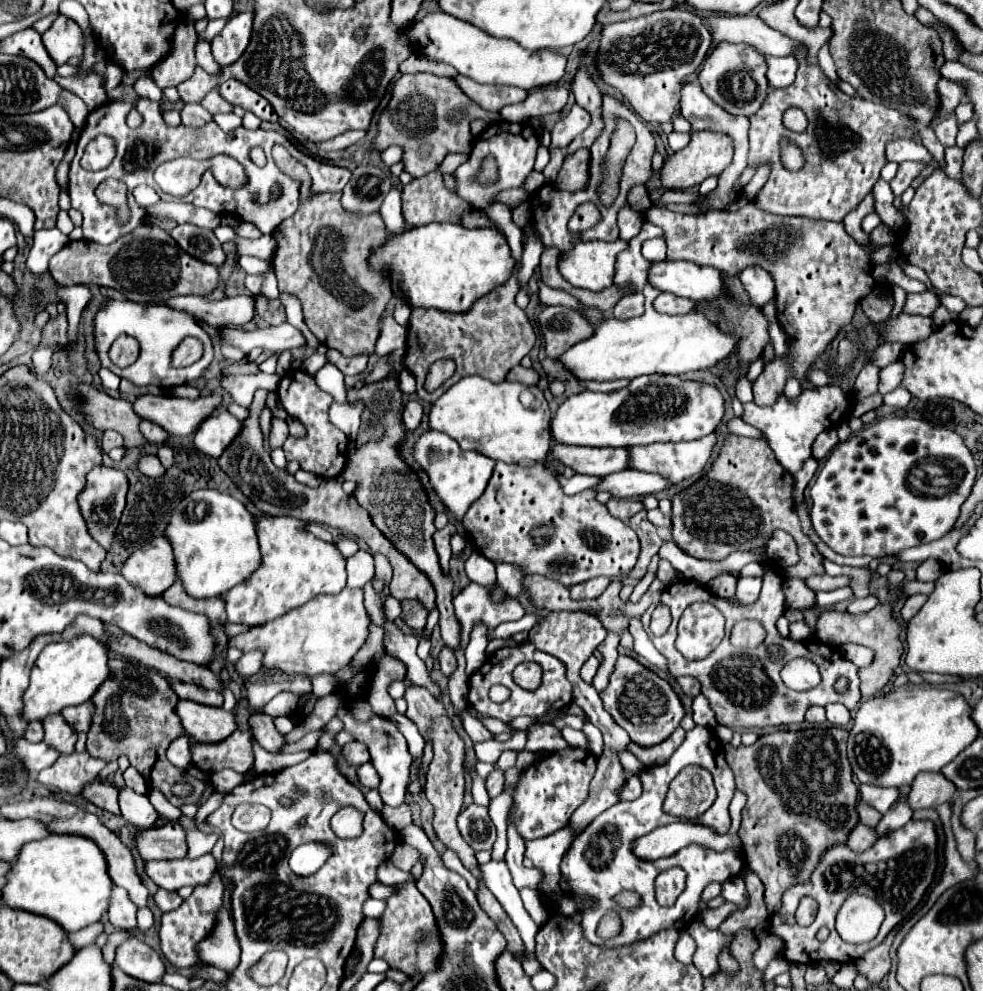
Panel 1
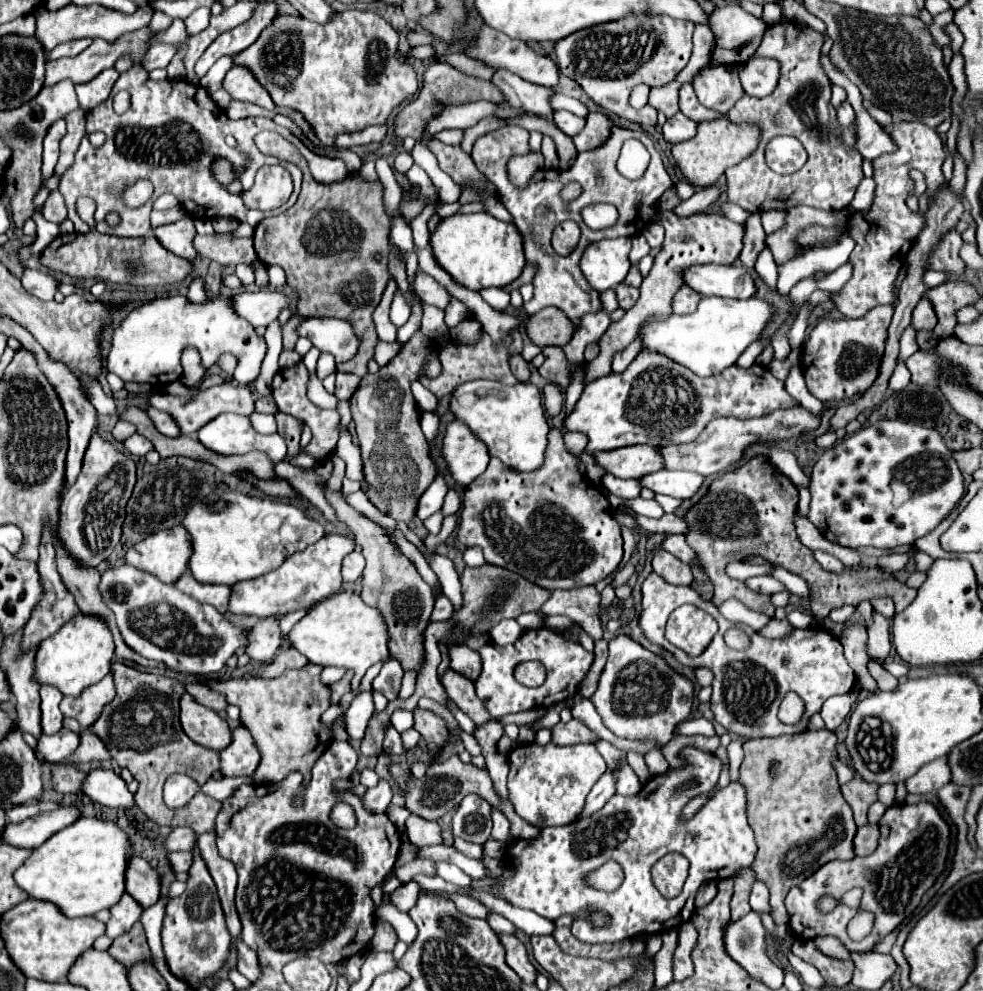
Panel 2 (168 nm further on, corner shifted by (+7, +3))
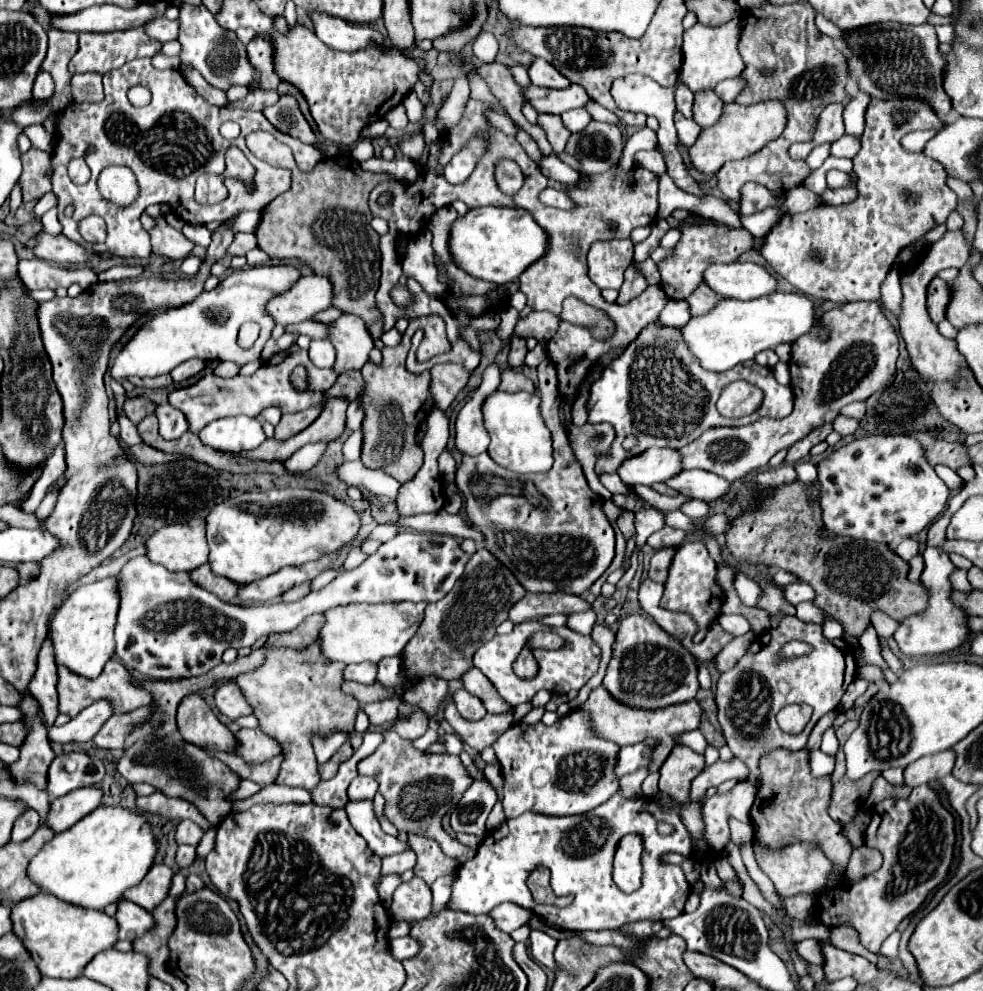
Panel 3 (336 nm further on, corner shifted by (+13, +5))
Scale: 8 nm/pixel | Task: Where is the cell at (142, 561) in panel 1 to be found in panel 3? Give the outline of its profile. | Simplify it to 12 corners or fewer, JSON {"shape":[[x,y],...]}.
{"shape":[[206,519],[166,525],[148,557],[170,571],[208,563]]}

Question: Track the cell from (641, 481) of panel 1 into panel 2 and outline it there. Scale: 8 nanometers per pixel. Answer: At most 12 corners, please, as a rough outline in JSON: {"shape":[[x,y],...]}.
{"shape":[[656,471],[640,487],[676,499],[692,497],[704,477],[686,471]]}

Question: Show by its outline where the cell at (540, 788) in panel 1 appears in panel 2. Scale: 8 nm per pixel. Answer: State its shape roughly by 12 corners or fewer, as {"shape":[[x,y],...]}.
{"shape":[[518,745],[514,811],[538,829],[572,823],[606,771],[594,745]]}

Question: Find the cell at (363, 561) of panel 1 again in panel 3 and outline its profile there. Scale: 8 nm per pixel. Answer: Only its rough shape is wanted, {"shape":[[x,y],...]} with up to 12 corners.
{"shape":[[354,549],[342,567],[354,569],[368,559],[362,549]]}

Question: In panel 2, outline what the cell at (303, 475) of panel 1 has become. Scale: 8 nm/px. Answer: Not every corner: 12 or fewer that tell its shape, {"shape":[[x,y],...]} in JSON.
{"shape":[[222,413],[198,441],[222,455],[263,451],[284,461],[278,433],[254,431],[248,417]]}

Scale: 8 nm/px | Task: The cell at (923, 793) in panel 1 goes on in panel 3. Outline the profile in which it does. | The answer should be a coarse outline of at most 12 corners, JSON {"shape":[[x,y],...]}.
{"shape":[[954,749],[928,755],[904,769],[908,787],[952,771]]}

